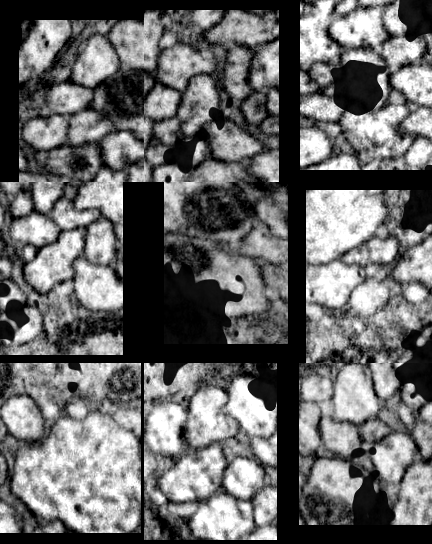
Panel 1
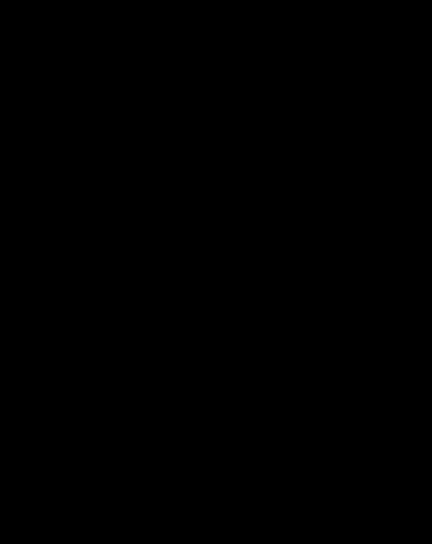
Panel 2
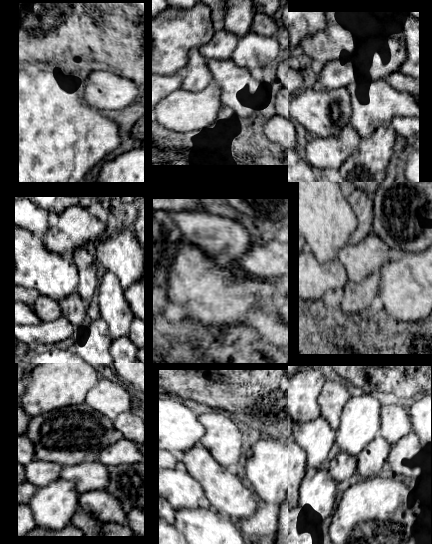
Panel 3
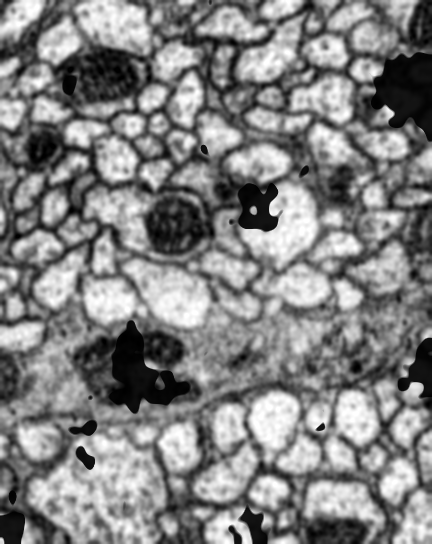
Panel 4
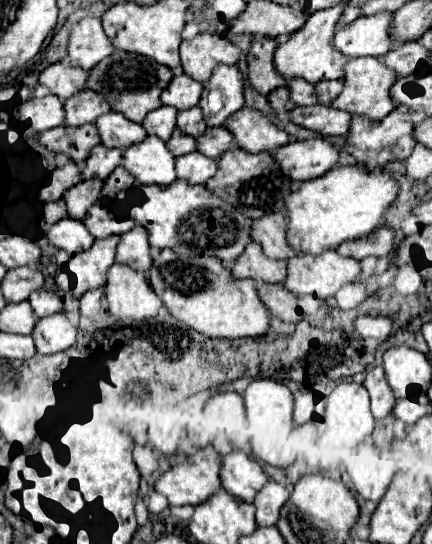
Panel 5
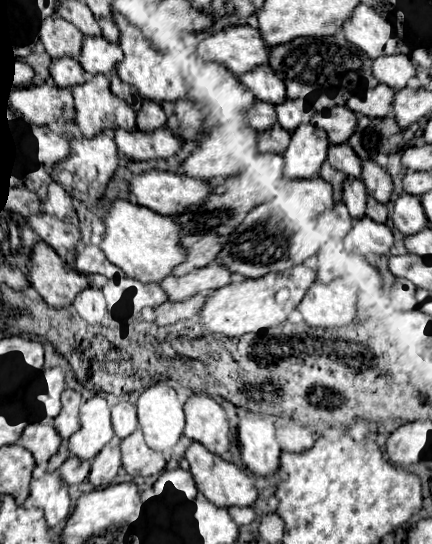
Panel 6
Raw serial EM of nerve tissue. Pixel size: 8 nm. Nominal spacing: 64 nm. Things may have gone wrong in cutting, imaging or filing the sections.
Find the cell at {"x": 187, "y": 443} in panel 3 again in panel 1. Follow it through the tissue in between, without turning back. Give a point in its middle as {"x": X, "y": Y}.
{"x": 252, "y": 402}

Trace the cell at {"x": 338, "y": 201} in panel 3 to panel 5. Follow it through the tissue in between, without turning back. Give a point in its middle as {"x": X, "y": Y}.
{"x": 344, "y": 203}

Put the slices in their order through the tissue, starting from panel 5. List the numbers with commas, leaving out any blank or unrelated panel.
5, 1, 6, 4, 3

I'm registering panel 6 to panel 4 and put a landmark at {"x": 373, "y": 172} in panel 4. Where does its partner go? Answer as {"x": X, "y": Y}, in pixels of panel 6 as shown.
{"x": 64, "y": 180}

